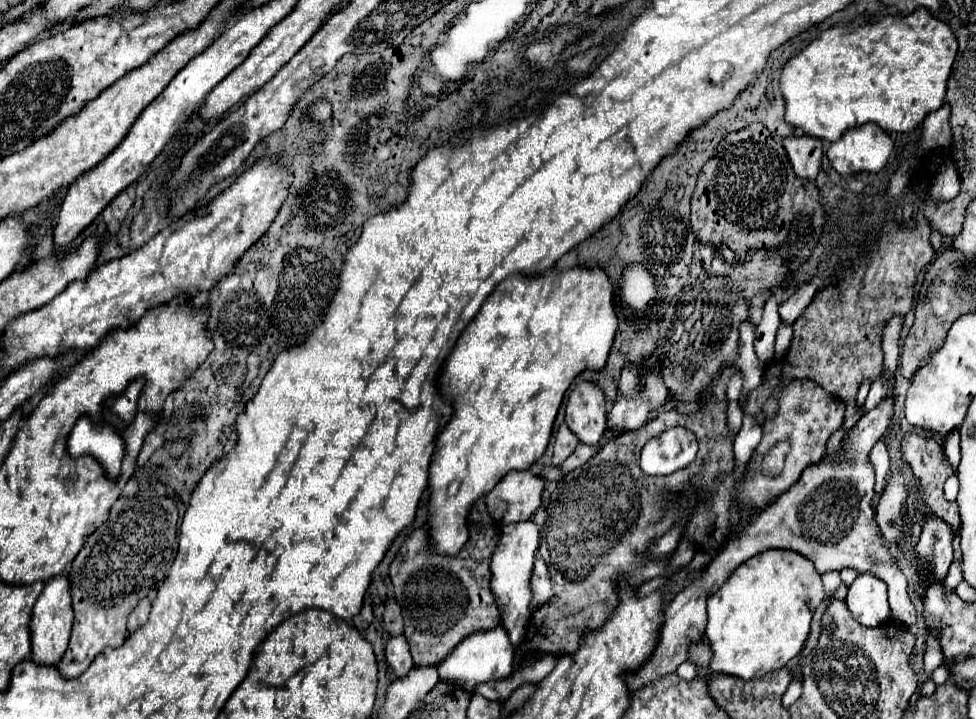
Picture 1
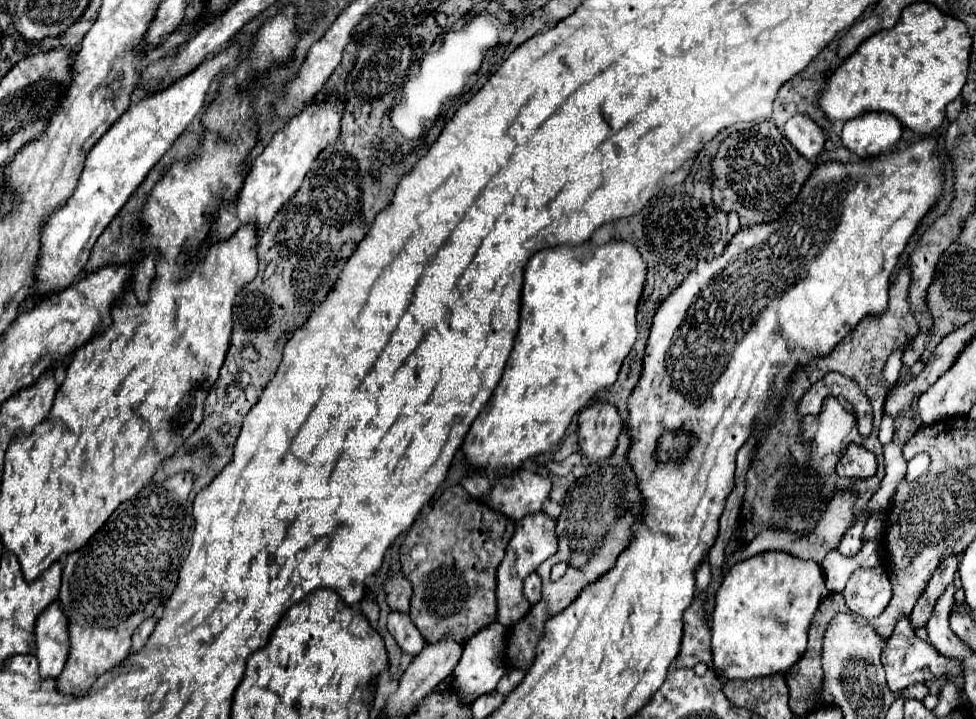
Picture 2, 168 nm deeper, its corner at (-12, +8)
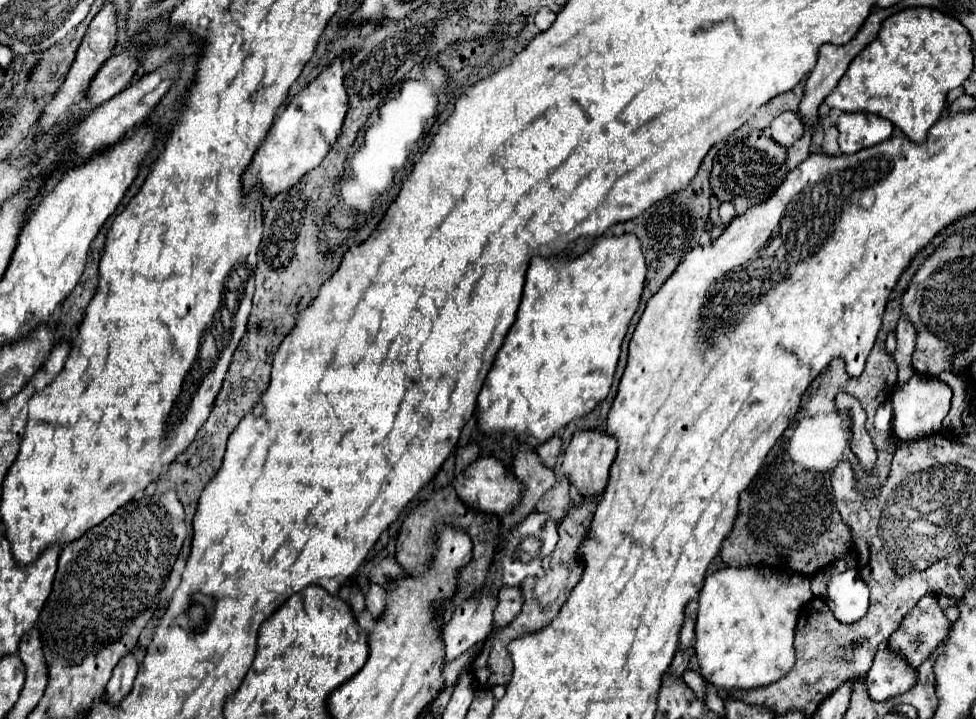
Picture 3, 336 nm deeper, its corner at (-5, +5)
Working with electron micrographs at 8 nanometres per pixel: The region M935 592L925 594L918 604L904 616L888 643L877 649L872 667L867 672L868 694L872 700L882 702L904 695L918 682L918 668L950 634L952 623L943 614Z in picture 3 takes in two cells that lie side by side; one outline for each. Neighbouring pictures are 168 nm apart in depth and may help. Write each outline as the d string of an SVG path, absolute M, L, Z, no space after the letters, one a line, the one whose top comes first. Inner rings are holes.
M935 592L925 594L925 596L918 601L918 604L907 612L898 629L893 632L888 643L886 643L890 648L903 654L905 661L916 669L918 669L919 666L928 659L934 649L947 638L952 628L952 623L944 616L943 610L938 603L938 597L939 595Z
M884 644L877 649L865 680L872 700L882 702L912 689L918 682L918 670L905 661L903 654Z

